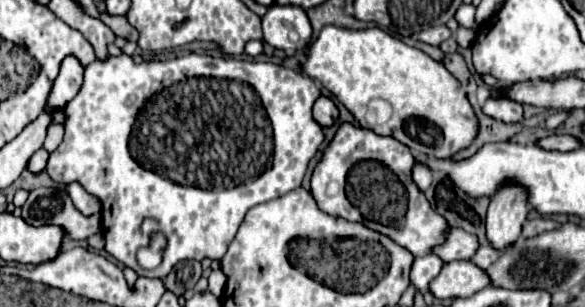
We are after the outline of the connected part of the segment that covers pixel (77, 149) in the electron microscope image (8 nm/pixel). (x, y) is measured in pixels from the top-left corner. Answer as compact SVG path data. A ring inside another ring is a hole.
M125 54L107 56L105 60L95 58L91 64L85 66L85 80L83 80L79 94L63 110L65 112L65 138L57 146L57 150L49 154L47 174L57 184L79 182L89 194L93 194L101 200L101 226L103 226L105 250L113 258L123 262L127 268L133 268L139 276L163 278L181 260L199 260L199 262L203 258L221 260L221 256L227 252L227 248L229 248L231 240L235 238L237 228L243 222L249 208L253 208L261 202L279 198L279 196L287 194L289 190L295 190L301 186L301 180L307 172L311 158L317 154L321 142L325 140L323 128L311 116L311 108L313 108L315 100L319 98L319 94L321 92L313 80L305 78L303 74L299 74L295 70L289 70L289 68L283 68L283 66L277 66L271 62L249 62L249 60L235 60L235 58L227 60L227 58L211 58L211 56L203 56L203 54L187 54L187 56L175 58L175 60L141 62L141 64L135 64L133 58L125 56ZM209 80L219 80L225 86L205 86L205 82L209 82ZM143 220L153 220L155 230L161 230L167 236L167 248L163 252L163 262L155 270L143 270L135 258L135 252L141 246L149 244L149 236L145 236L141 230Z

